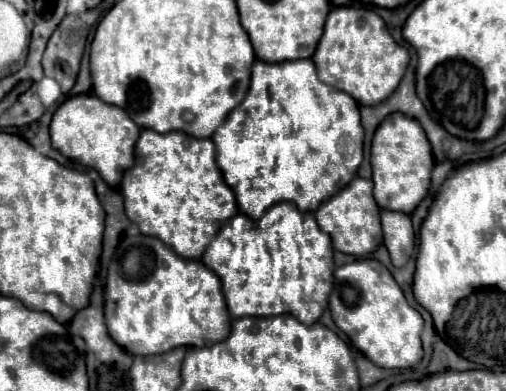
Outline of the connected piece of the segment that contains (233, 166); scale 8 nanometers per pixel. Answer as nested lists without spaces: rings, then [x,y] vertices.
[[[257,59],[251,67],[251,87],[245,99],[229,113],[227,121],[211,139],[217,149],[217,165],[225,183],[235,193],[239,211],[255,221],[263,217],[265,209],[279,201],[293,201],[299,211],[315,211],[321,201],[335,195],[355,177],[357,167],[363,161],[359,103],[347,93],[323,85],[317,79],[311,59],[283,63],[265,63]]]

